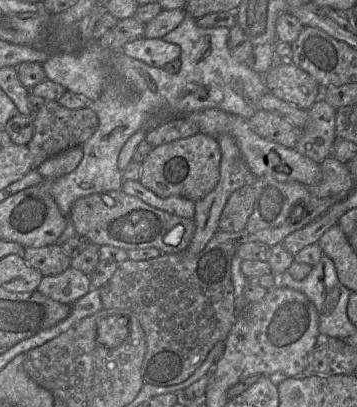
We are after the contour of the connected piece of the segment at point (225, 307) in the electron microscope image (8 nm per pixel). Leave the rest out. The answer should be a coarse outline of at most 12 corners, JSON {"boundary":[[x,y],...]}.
{"boundary":[[274,227],[124,260],[98,288],[135,314],[144,383],[188,379],[236,321],[231,261]]}

